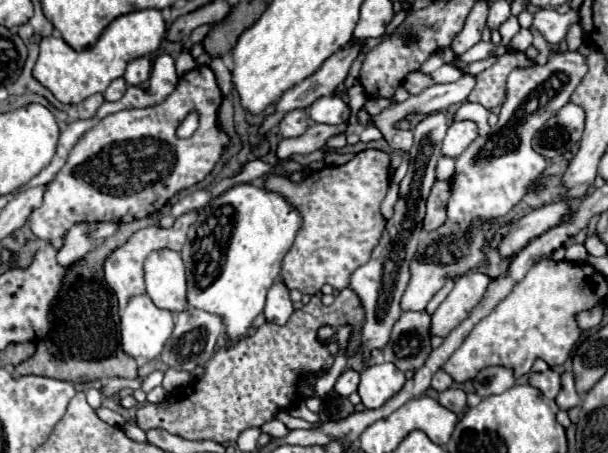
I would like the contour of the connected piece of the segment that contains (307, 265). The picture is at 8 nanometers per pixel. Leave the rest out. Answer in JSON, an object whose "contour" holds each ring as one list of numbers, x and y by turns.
{"contour":[[367,148,359,152,357,156,353,156,347,164,327,166,319,172,309,174,307,178,303,178,301,184,293,184,285,176,269,176,269,180,265,182,265,188,271,188,279,192,281,196,285,196,303,216,301,230,297,230,295,242,291,250,285,254,283,268,281,268,281,280,287,284,289,290,297,288,303,294,313,296,321,290,323,284,331,284,337,290,343,290,349,286,347,280,351,272,355,272,355,268,363,266,371,258,373,248,379,244,385,232,387,222,381,216,379,208,389,188,389,164,391,164,391,156,387,152]]}

